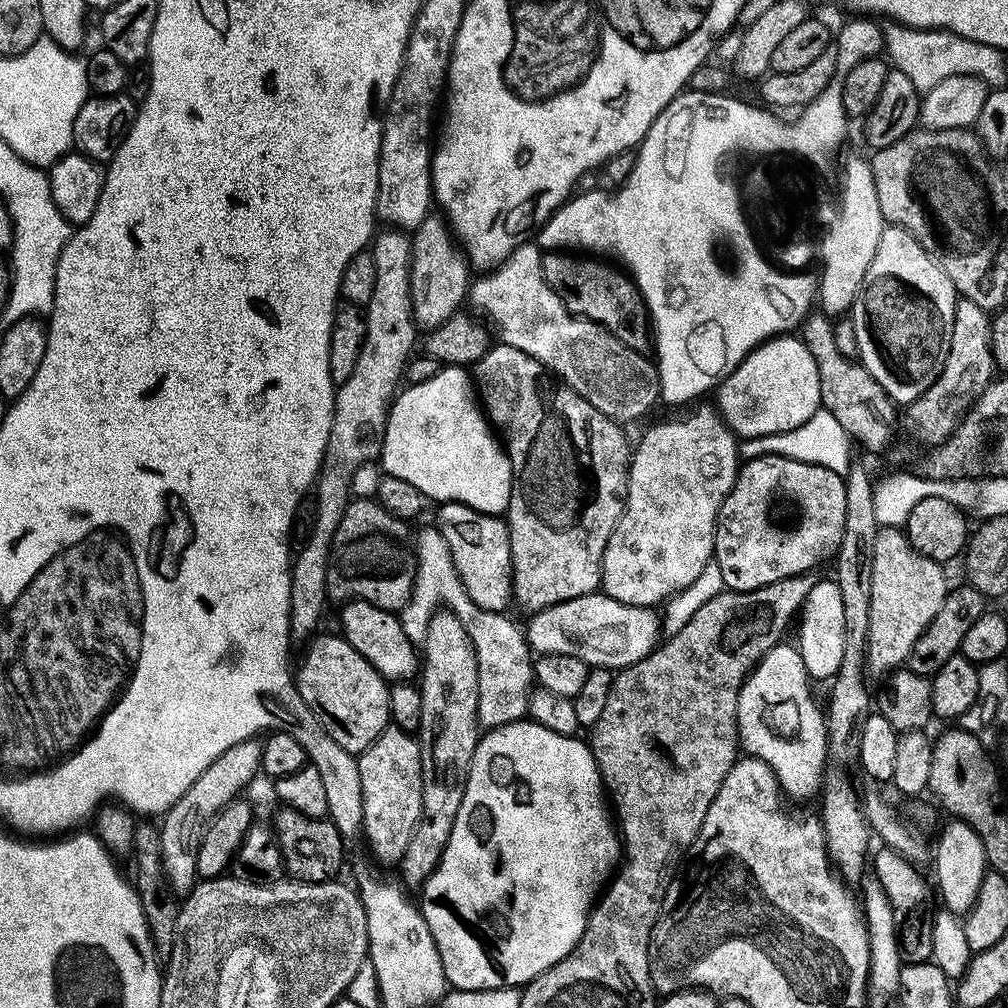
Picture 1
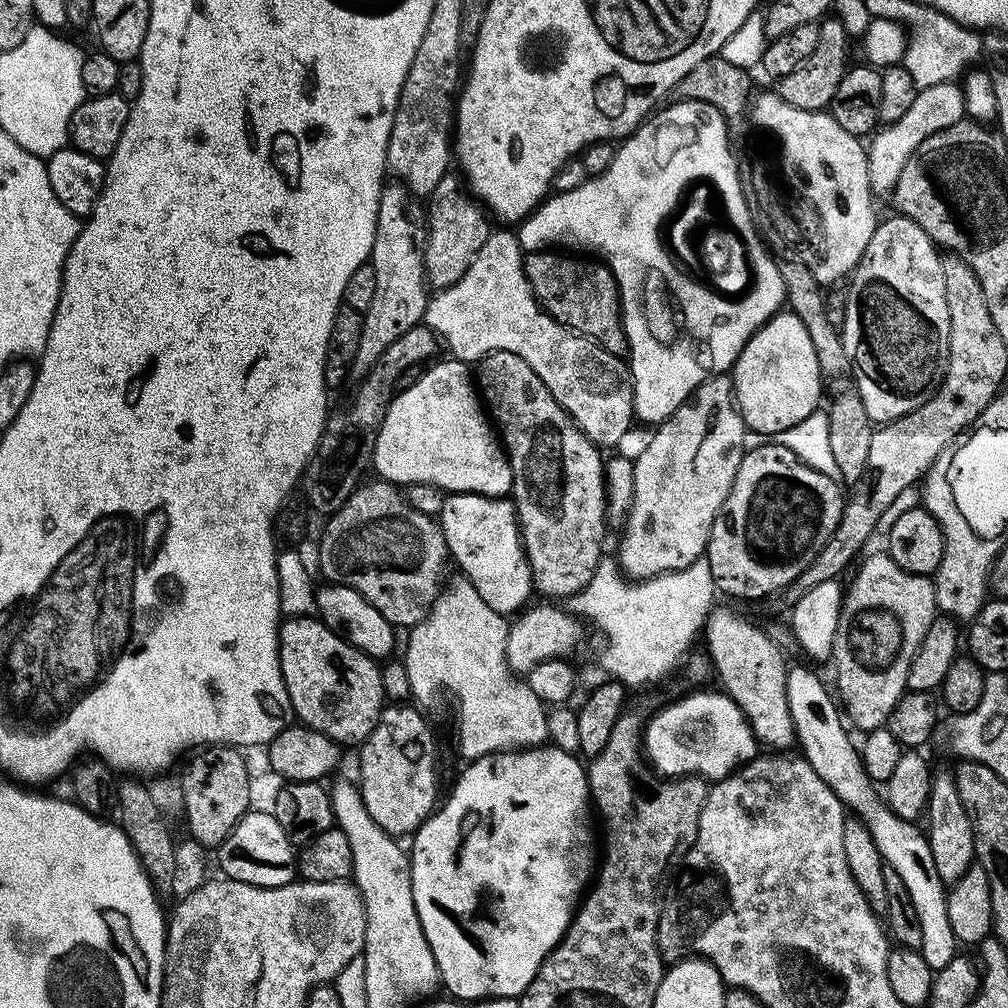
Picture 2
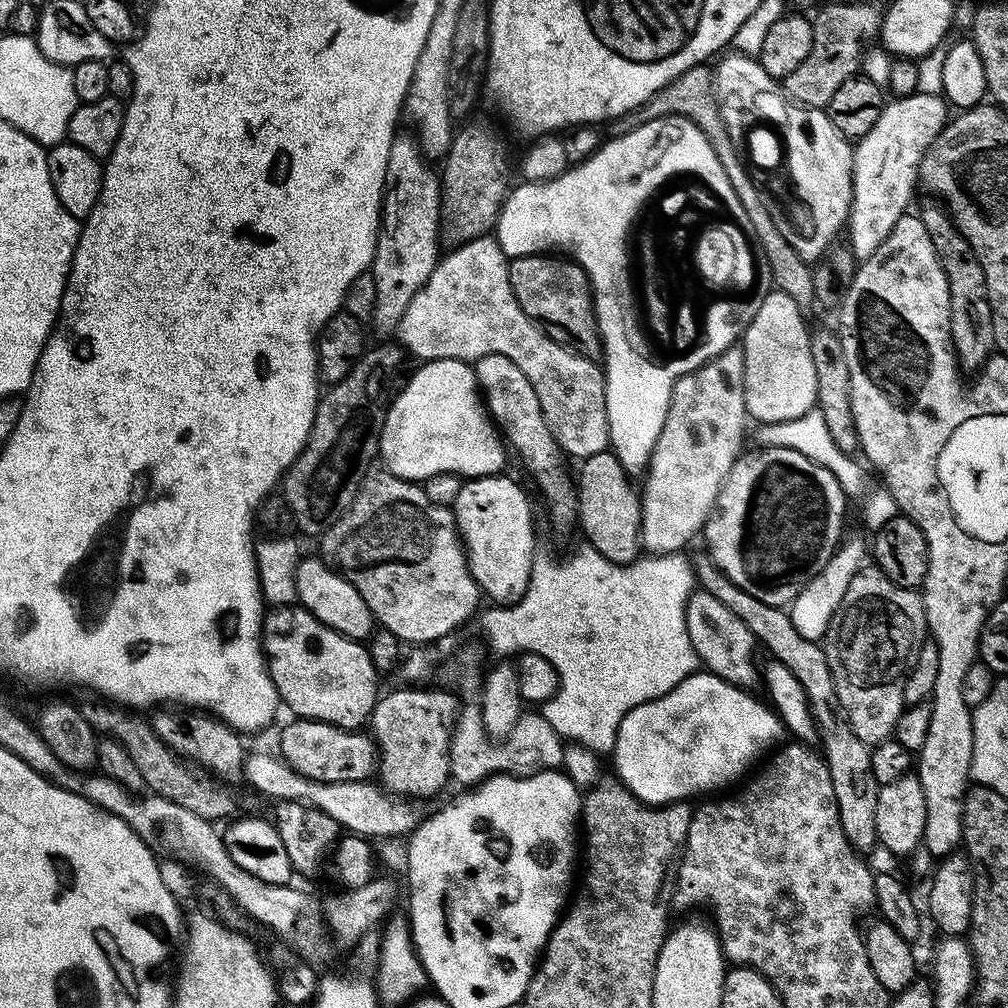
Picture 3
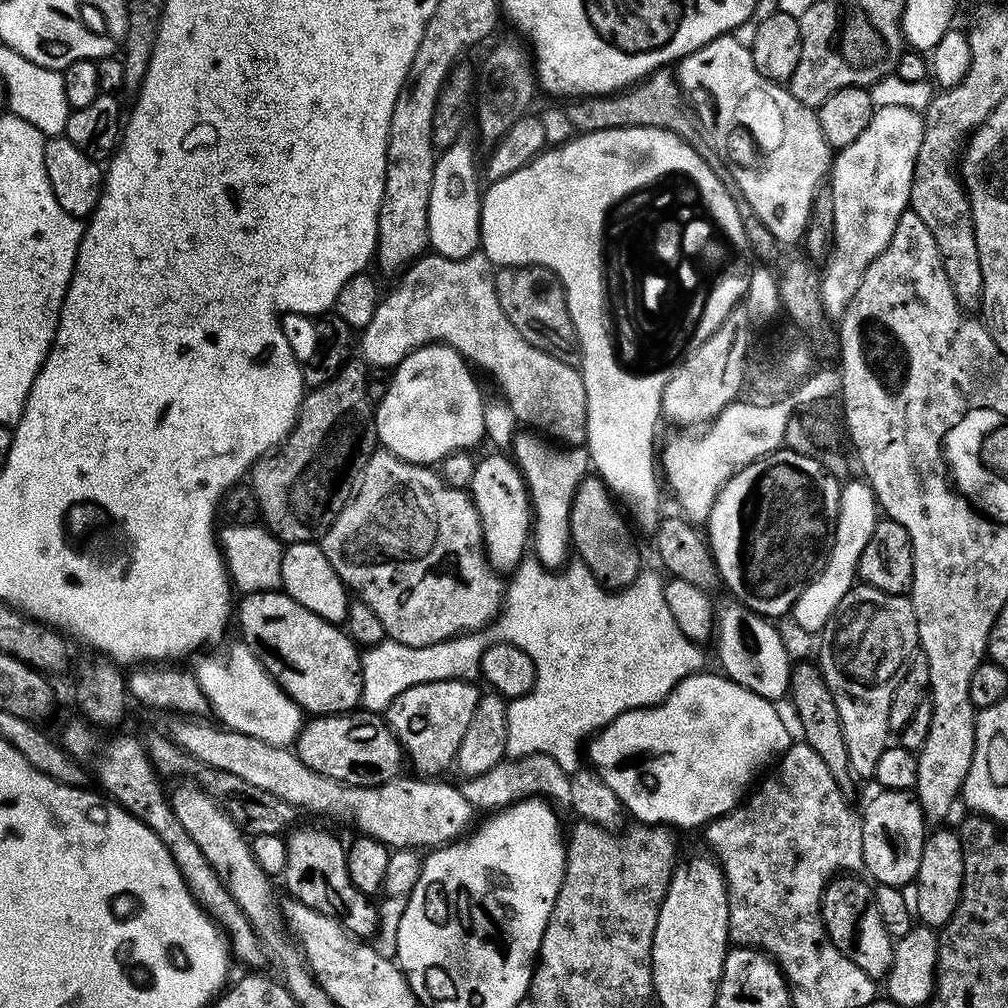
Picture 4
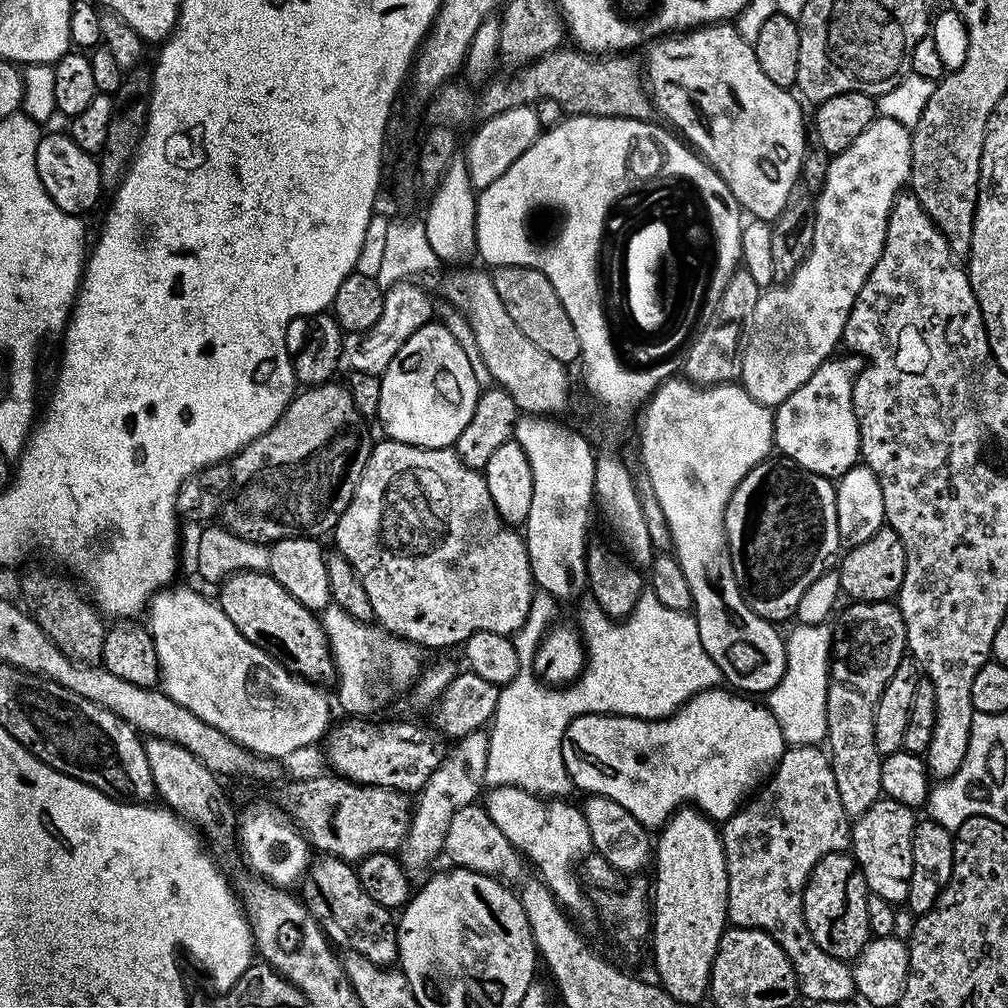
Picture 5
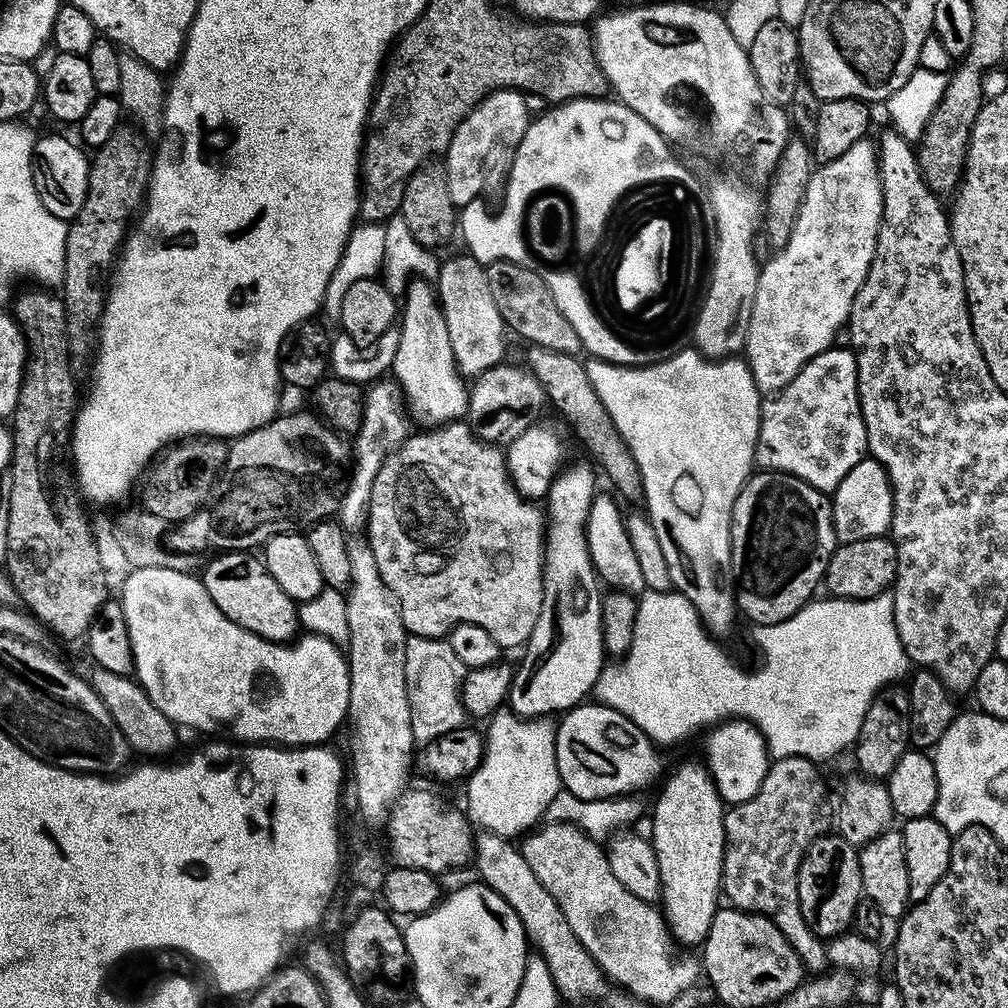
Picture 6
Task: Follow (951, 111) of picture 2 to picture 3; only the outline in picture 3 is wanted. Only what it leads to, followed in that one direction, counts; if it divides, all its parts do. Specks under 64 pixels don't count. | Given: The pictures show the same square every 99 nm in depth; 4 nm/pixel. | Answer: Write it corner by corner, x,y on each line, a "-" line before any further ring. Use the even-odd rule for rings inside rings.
917,92
915,96
901,96
885,103
878,122
855,145
852,209
848,212
846,237
857,261
868,260
886,242
890,230
894,230
894,222
909,211
912,191
918,188
920,160
949,119
950,108
943,95

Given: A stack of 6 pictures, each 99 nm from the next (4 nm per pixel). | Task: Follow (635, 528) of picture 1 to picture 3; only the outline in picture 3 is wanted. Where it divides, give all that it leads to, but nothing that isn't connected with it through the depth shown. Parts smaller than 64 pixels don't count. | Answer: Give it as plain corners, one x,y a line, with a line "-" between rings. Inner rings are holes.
733,346
698,370
680,376
674,386
662,434
654,446
643,477
640,543
649,553
676,554
684,550
695,536
697,539
698,533
708,522
712,507
716,505
724,480
730,474
734,462
745,451
744,420
746,421
748,412
744,405
743,360
742,348

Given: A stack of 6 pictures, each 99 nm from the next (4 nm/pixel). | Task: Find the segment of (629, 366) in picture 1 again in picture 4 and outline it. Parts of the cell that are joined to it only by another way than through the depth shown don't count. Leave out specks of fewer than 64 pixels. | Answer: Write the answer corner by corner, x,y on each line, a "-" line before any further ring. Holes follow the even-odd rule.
425,254
409,264
400,278
400,285
389,296
387,293
381,299
378,310
374,310
370,326
366,326
359,333
358,352
361,352
359,355
365,365
373,364
376,370
392,370
402,362
402,358
406,358
414,350
423,348
425,344
448,344
460,353
469,365
477,369
485,368
496,378
504,390
503,399
510,405
512,413
521,425
539,430
545,437
564,446
580,446
587,441
588,407
584,379
572,364
562,362
557,356
551,356
530,346
530,342
526,342
526,338
522,338
522,334
514,330
510,318
502,314
502,306
498,306
498,294
494,286
494,265
487,256
475,254
455,260
437,254

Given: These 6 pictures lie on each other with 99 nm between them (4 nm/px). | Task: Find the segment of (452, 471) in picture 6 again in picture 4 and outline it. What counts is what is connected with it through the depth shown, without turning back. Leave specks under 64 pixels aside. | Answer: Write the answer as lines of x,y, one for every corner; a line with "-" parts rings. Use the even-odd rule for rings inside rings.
383,446
377,447
376,451
370,454
366,466
360,471
360,478
356,481
352,497
346,502
346,506
338,514
338,518
334,518
330,530
326,530
326,534
319,541
319,545
326,554
326,558
330,558
330,566
334,566
338,578
342,578
342,582
349,593
354,594
355,599
366,602
366,606
370,606
370,610
374,610
374,614
378,614
378,618
384,627
385,637
406,646
430,646
469,630
487,629
488,625
499,616
506,597
505,581
503,579
500,581
496,577
499,576
497,569
492,567
487,554
484,553
482,522
471,495
465,489
450,487
440,477
440,473
435,467
406,462
392,452
387,452

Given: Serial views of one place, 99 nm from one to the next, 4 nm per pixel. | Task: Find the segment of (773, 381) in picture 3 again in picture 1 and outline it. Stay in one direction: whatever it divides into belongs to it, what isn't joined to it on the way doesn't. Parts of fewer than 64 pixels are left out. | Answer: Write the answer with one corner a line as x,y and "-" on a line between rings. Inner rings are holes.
781,334
760,344
720,382
717,394
719,415
742,440
796,429
821,409
818,366
804,341
792,334

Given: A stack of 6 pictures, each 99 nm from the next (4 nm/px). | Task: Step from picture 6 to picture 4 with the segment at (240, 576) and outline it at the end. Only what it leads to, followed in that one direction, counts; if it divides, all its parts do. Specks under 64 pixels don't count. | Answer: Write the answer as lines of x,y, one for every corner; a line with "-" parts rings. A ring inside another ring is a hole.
282,590
270,592
250,593
243,597
244,601
239,601
238,616
240,612
240,632
243,643
247,644
253,654
262,662
262,666
270,673
278,682
278,686
282,686
282,690
289,698
294,701
300,709
312,716
336,716
340,712
351,712
361,707
360,699
362,698
362,666
360,665
361,649
355,640
348,635
343,627
334,625
328,620
318,618
318,614
314,614
310,610
306,610
306,606
302,606
302,602
294,602
294,598
290,598

